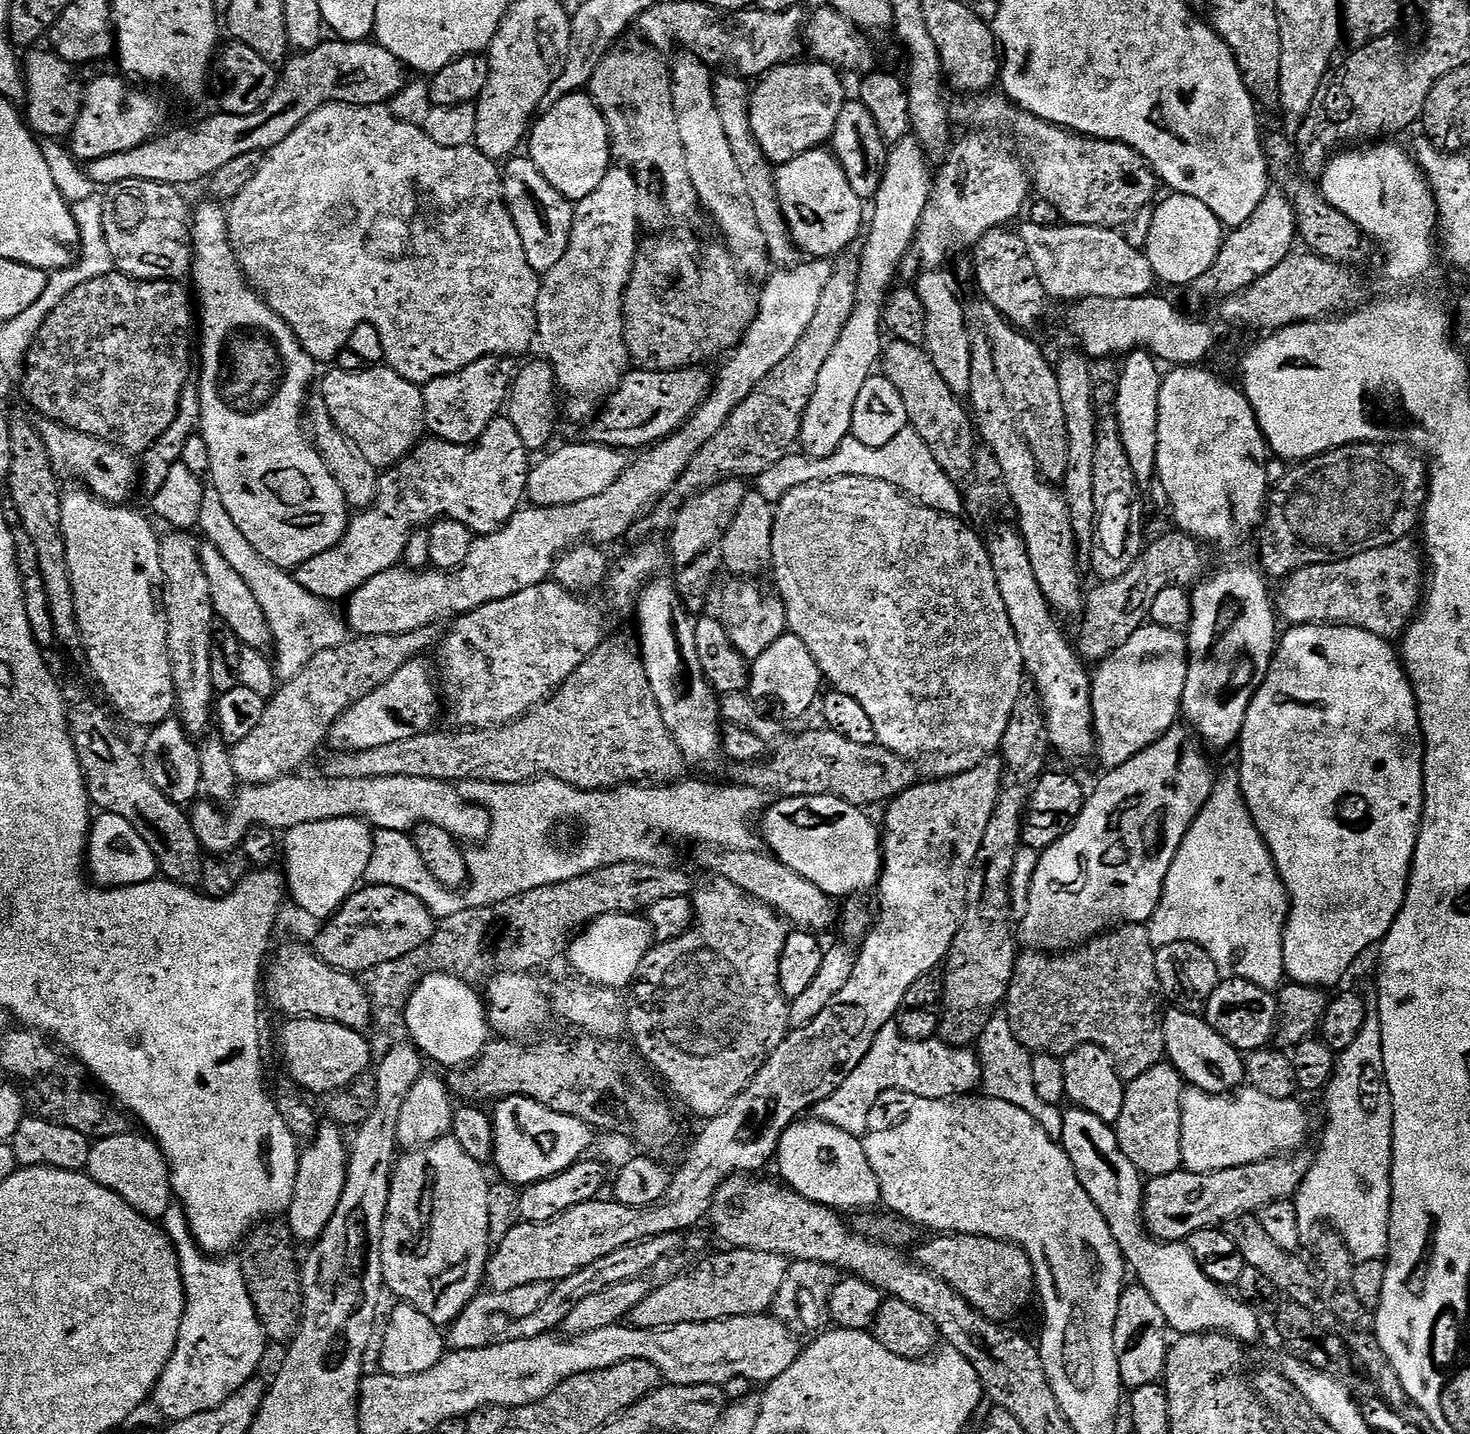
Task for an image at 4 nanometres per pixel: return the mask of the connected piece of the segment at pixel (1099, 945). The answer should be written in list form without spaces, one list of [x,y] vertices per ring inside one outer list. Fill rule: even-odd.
[[[1122,924],[1092,937],[1083,946],[1059,954],[1021,951],[1012,971],[1006,1001],[1006,1015],[1014,1038],[1029,1053],[1045,1052],[1061,1058],[1069,1056],[1078,1046],[1093,1044],[1110,1054],[1121,1080],[1131,1082],[1146,1074],[1146,1070],[1161,1063],[1166,1056],[1156,949],[1147,924]]]

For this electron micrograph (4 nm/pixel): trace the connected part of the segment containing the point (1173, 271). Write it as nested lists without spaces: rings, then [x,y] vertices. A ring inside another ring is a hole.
[[[1179,194],[1169,197],[1169,200],[1161,199],[1155,205],[1146,255],[1150,266],[1163,283],[1165,280],[1168,284],[1188,286],[1193,280],[1206,274],[1208,267],[1215,262],[1222,243],[1222,225],[1209,208],[1198,202],[1198,198]]]

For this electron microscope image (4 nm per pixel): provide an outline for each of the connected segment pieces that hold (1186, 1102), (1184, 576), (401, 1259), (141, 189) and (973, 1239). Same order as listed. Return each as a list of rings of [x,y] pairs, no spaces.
[[[1191,1086],[1185,1087],[1180,1098],[1180,1118],[1182,1120],[1181,1165],[1190,1172],[1217,1172],[1227,1168],[1237,1168],[1247,1164],[1257,1164],[1271,1160],[1281,1154],[1296,1154],[1301,1151],[1308,1136],[1308,1112],[1299,1104],[1299,1099],[1279,1100],[1258,1094],[1258,1090],[1247,1086],[1225,1096],[1206,1094]]]
[[[1171,531],[1158,537],[1153,544],[1151,541],[1140,553],[1134,566],[1130,566],[1130,570],[1122,574],[1122,578],[1097,583],[1097,588],[1087,593],[1082,619],[1079,621],[1080,644],[1078,643],[1079,655],[1085,661],[1105,660],[1124,645],[1126,638],[1130,638],[1134,630],[1149,623],[1150,616],[1146,610],[1151,609],[1154,598],[1158,598],[1162,590],[1177,586],[1195,586],[1209,575],[1209,549],[1187,532]]]
[[[451,1134],[443,1136],[441,1140],[428,1145],[426,1148],[405,1151],[397,1159],[392,1170],[390,1202],[386,1206],[386,1218],[382,1226],[382,1246],[380,1247],[384,1283],[387,1291],[389,1293],[393,1292],[397,1296],[395,1298],[397,1301],[412,1305],[422,1314],[426,1314],[426,1318],[430,1318],[430,1322],[434,1322],[437,1326],[452,1325],[462,1314],[462,1310],[466,1310],[468,1303],[478,1295],[486,1280],[486,1269],[490,1255],[490,1241],[488,1238],[490,1209],[486,1206],[486,1198],[488,1197],[490,1179],[488,1180],[488,1176],[484,1172],[487,1172],[485,1165],[474,1162],[474,1158],[470,1158],[470,1154],[466,1154],[466,1150],[462,1150],[462,1146],[458,1146],[458,1142]]]
[[[127,180],[117,184],[107,185],[103,193],[104,209],[102,210],[102,226],[106,230],[106,246],[110,246],[110,258],[117,273],[130,276],[134,280],[174,280],[183,281],[192,271],[192,222],[193,213],[190,211],[190,204],[184,201],[184,196],[179,187],[175,184],[163,184],[162,182],[150,182],[149,180]]]
[[[940,1234],[932,1238],[929,1244],[922,1244],[915,1249],[915,1263],[950,1285],[962,1298],[966,1298],[973,1312],[980,1312],[988,1320],[1011,1321],[1008,1319],[1015,1312],[1022,1311],[1031,1296],[1033,1299],[1032,1263],[1016,1244],[1009,1244],[1006,1240],[995,1240],[989,1236],[955,1234]]]

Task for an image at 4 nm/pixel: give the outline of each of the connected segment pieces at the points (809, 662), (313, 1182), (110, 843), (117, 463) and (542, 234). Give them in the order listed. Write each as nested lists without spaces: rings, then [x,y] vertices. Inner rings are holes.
[[[786,634],[778,638],[778,642],[774,642],[766,654],[751,661],[747,691],[760,702],[777,700],[781,710],[788,716],[804,716],[821,695],[820,684],[822,685],[820,667],[818,662],[814,662],[814,654],[806,650],[806,642],[802,642],[802,638]]]
[[[324,1122],[316,1129],[316,1135],[307,1141],[306,1147],[300,1152],[300,1165],[296,1171],[296,1185],[294,1186],[294,1198],[290,1202],[286,1213],[288,1229],[292,1231],[297,1241],[308,1240],[314,1242],[326,1230],[330,1218],[334,1218],[334,1210],[338,1210],[338,1202],[342,1198],[342,1190],[346,1186],[346,1174],[348,1173],[348,1149],[346,1136],[341,1125]]]
[[[101,811],[99,815],[93,819],[88,833],[86,872],[91,883],[101,888],[125,888],[157,879],[156,859],[142,834],[138,834],[126,818],[118,818],[118,814]]]
[[[41,419],[38,429],[57,477],[69,476],[72,482],[87,488],[93,496],[105,500],[107,504],[127,505],[131,501],[128,499],[138,492],[138,464],[137,461],[136,464],[132,461],[135,460],[133,453],[124,452],[108,440],[82,434],[77,428],[70,428],[53,420]]]
[[[530,158],[516,159],[509,159],[502,168],[504,203],[508,205],[508,213],[522,238],[530,266],[538,274],[543,274],[558,266],[562,254],[566,254],[572,233],[574,208],[561,192],[546,182]]]

